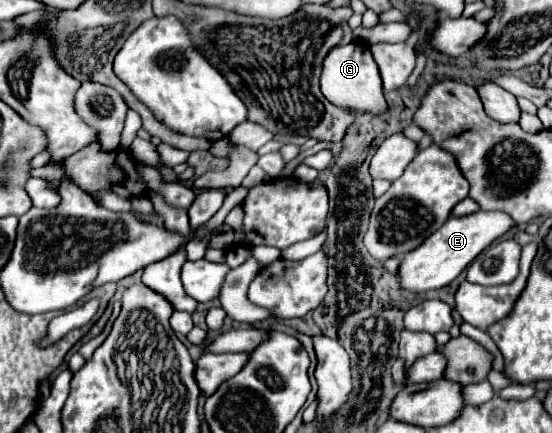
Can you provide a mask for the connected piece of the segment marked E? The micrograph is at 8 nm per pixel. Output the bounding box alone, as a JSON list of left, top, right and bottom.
[398,210,516,292]

